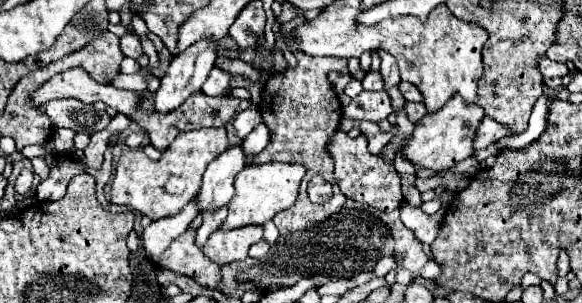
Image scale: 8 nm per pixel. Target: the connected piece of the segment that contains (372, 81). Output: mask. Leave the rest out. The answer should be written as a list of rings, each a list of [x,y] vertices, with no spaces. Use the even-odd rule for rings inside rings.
[[[368,71],[368,73],[364,75],[364,79],[362,79],[362,87],[364,87],[366,91],[382,91],[382,89],[384,89],[384,81],[382,81],[382,77],[378,75],[378,71]]]

